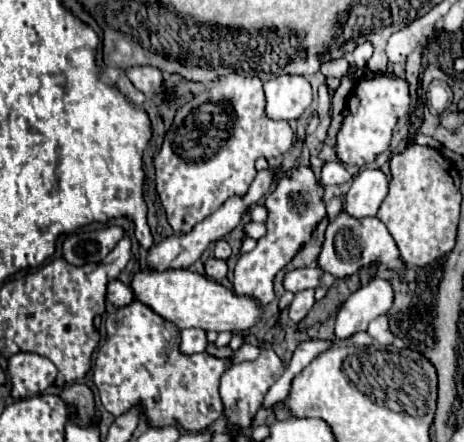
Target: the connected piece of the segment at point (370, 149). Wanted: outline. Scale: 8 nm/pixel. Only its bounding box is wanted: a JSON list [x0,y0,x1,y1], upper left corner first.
[335,74,409,166]

